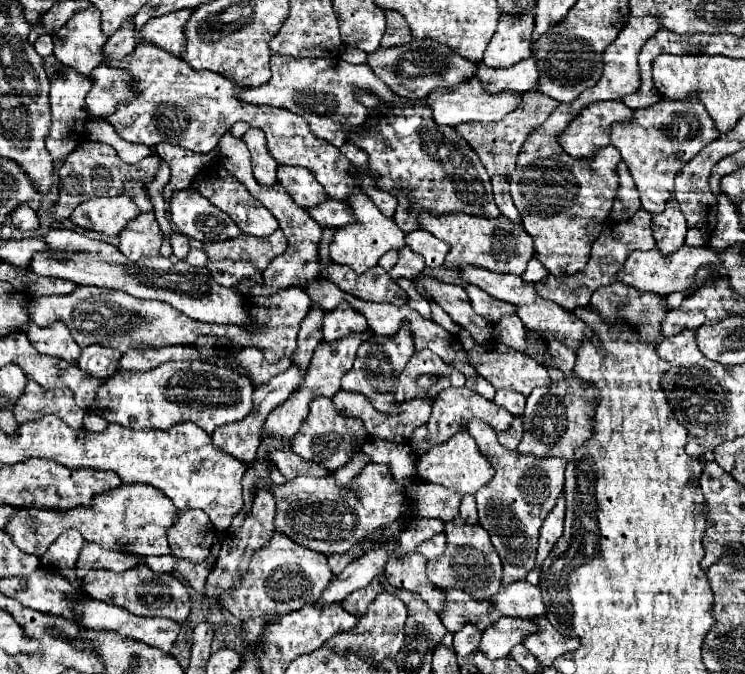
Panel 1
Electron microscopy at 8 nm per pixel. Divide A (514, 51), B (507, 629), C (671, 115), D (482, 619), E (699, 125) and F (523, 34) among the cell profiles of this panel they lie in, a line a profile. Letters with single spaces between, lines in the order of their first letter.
A F
B
C E
D

